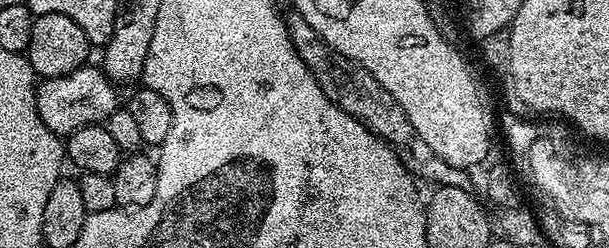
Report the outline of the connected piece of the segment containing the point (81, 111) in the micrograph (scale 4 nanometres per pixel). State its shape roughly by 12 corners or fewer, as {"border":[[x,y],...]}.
{"border":[[96,64],[44,78],[35,107],[65,139],[104,123],[117,89]]}

